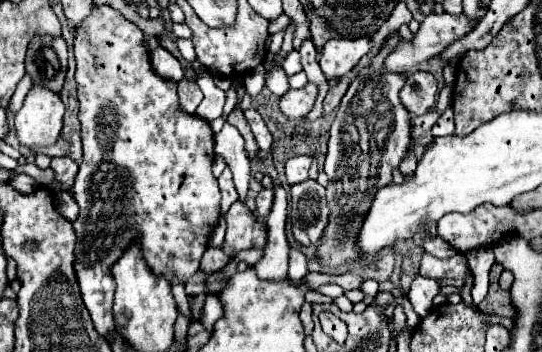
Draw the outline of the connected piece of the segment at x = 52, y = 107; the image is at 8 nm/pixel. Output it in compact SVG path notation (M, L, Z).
M34 85L22 109L16 113L16 135L22 147L44 147L54 145L62 131L64 103L58 93L44 85Z

